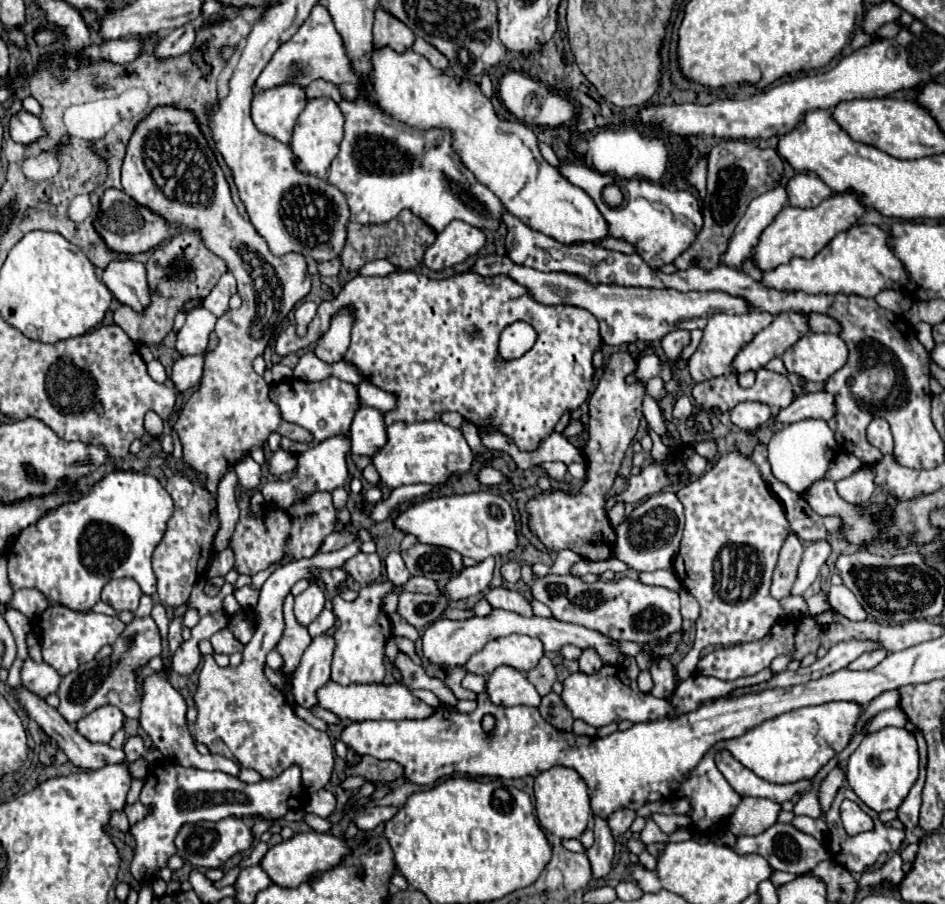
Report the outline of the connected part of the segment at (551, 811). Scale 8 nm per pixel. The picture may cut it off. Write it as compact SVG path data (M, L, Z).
M552 767L542 771L534 779L534 801L536 801L536 815L540 827L558 839L578 839L586 829L588 821L592 819L588 787L584 779L568 767Z

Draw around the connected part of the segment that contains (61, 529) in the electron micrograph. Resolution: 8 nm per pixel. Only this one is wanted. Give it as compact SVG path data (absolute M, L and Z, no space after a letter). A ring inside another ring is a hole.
M114 469L78 501L44 513L14 539L8 549L10 583L14 591L34 587L48 603L60 603L80 613L92 609L100 601L102 587L116 577L130 577L146 595L152 595L156 593L156 577L150 559L172 513L172 497L156 477Z

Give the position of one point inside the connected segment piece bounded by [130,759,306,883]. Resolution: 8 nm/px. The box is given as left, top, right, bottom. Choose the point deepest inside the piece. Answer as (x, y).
(180, 795)

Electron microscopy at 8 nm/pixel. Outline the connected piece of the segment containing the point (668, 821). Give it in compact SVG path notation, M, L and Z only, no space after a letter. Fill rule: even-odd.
M652 815L652 820L664 831L674 833L676 829L688 829L692 825L692 817L688 815Z

